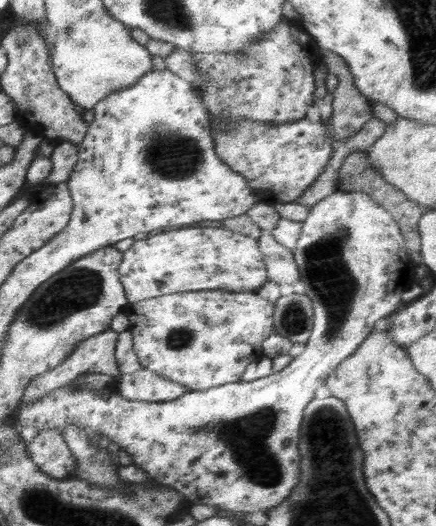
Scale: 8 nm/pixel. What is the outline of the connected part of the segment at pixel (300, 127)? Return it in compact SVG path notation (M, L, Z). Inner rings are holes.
M299 119L283 124L260 123L257 121L237 121L230 129L217 127L212 135L214 151L219 160L222 160L229 168L241 174L247 179L249 188L255 192L271 192L275 199L285 202L295 202L324 172L331 155L336 149L336 142L331 141L325 135L325 128L330 127L330 120L311 122L308 119Z

